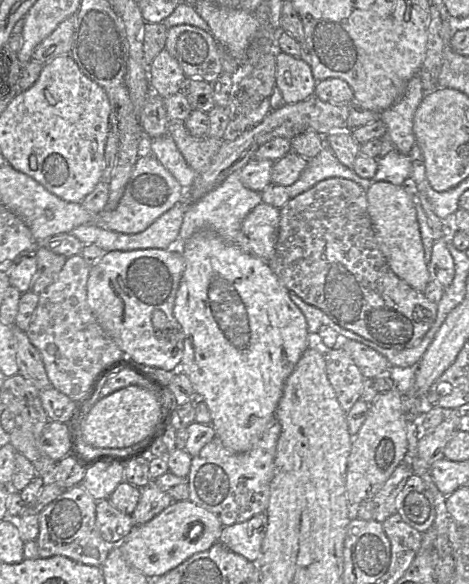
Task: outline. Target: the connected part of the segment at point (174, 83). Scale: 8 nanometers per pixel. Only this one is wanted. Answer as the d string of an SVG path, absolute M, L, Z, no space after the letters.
M164 48L149 65L151 90L162 98L181 91L186 76L177 60Z

